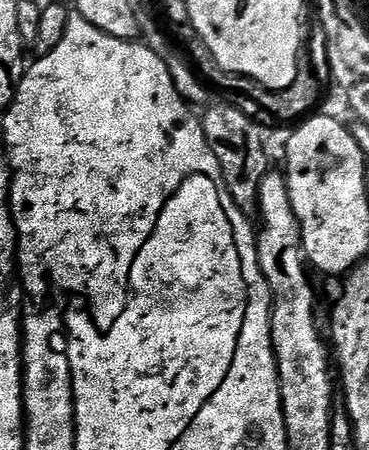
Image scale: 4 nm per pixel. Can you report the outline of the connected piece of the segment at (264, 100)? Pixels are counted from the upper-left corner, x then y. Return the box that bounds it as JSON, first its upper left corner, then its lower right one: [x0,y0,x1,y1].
[185,33,321,123]

